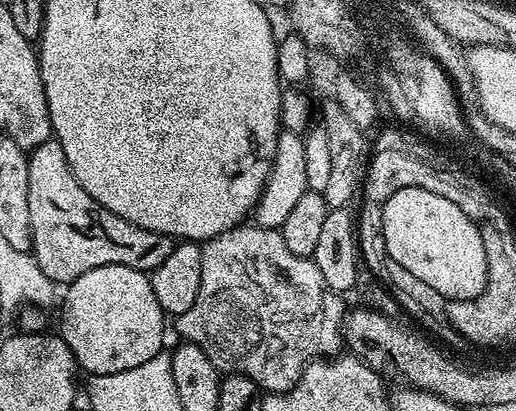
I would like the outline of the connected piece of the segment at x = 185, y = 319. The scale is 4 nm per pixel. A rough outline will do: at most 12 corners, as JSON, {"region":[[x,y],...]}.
{"region":[[280,229],[201,246],[178,339],[287,392],[347,305]]}

